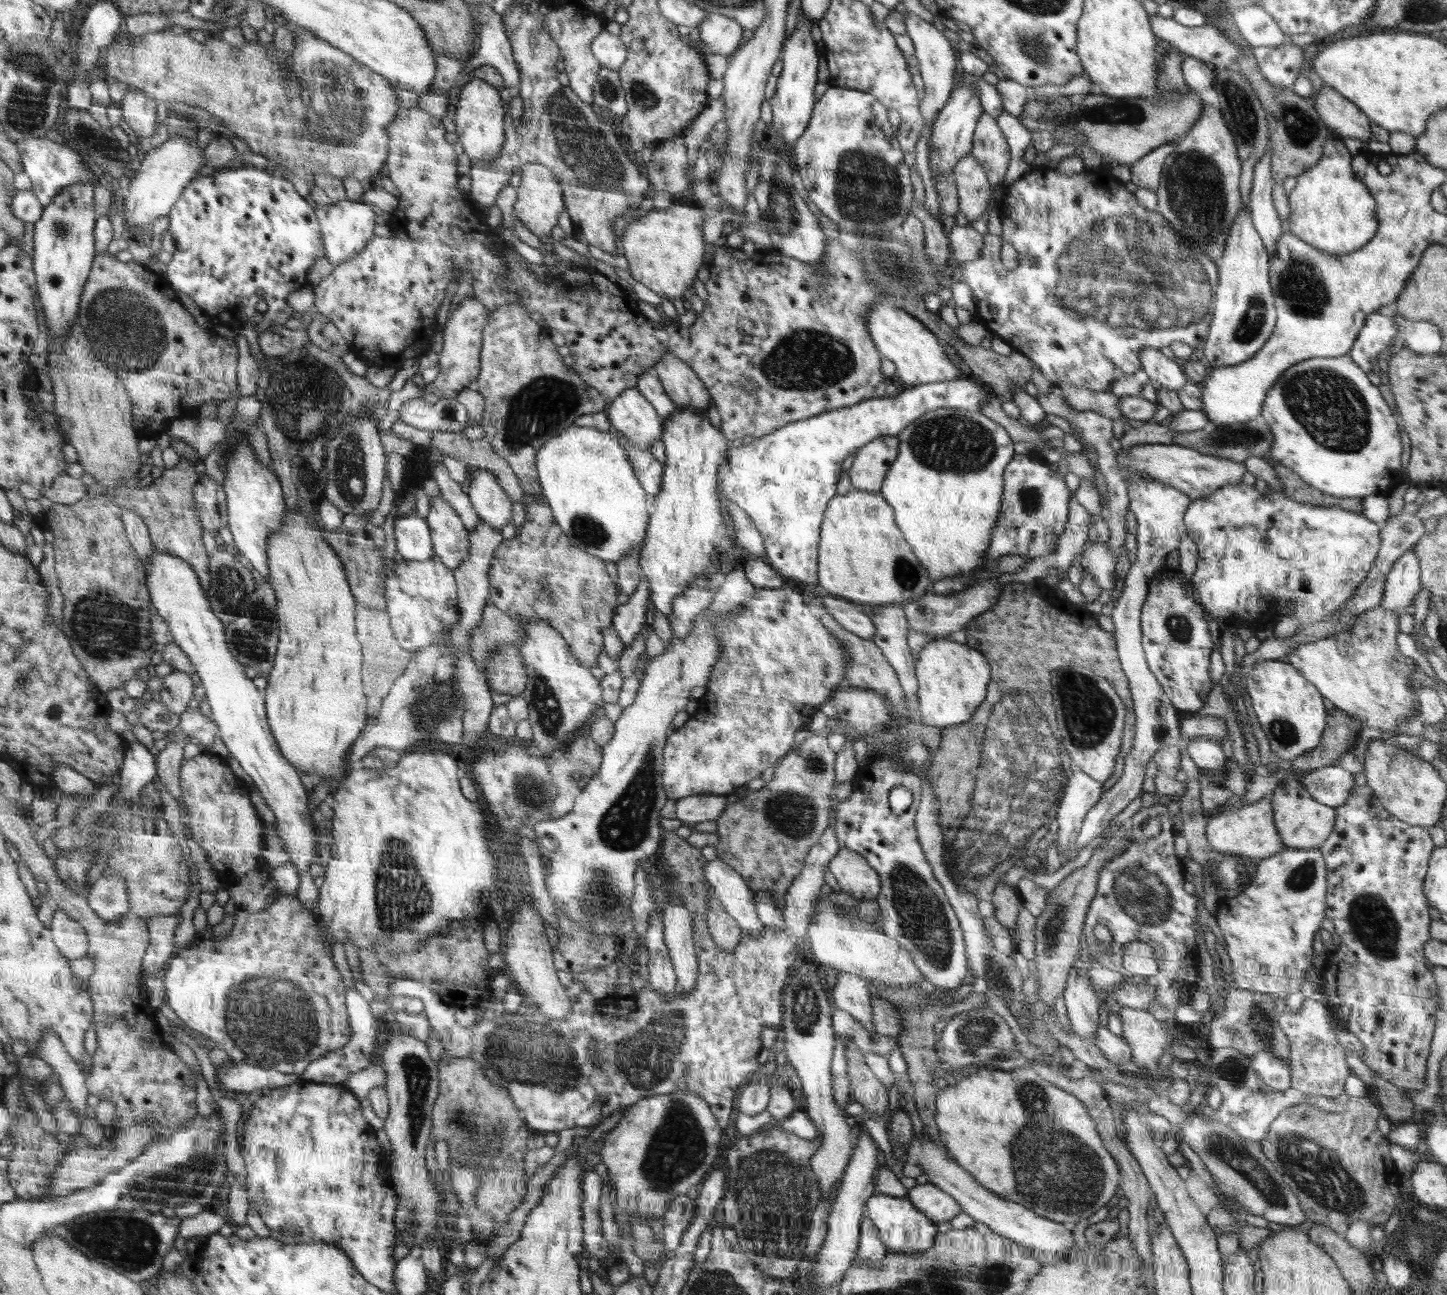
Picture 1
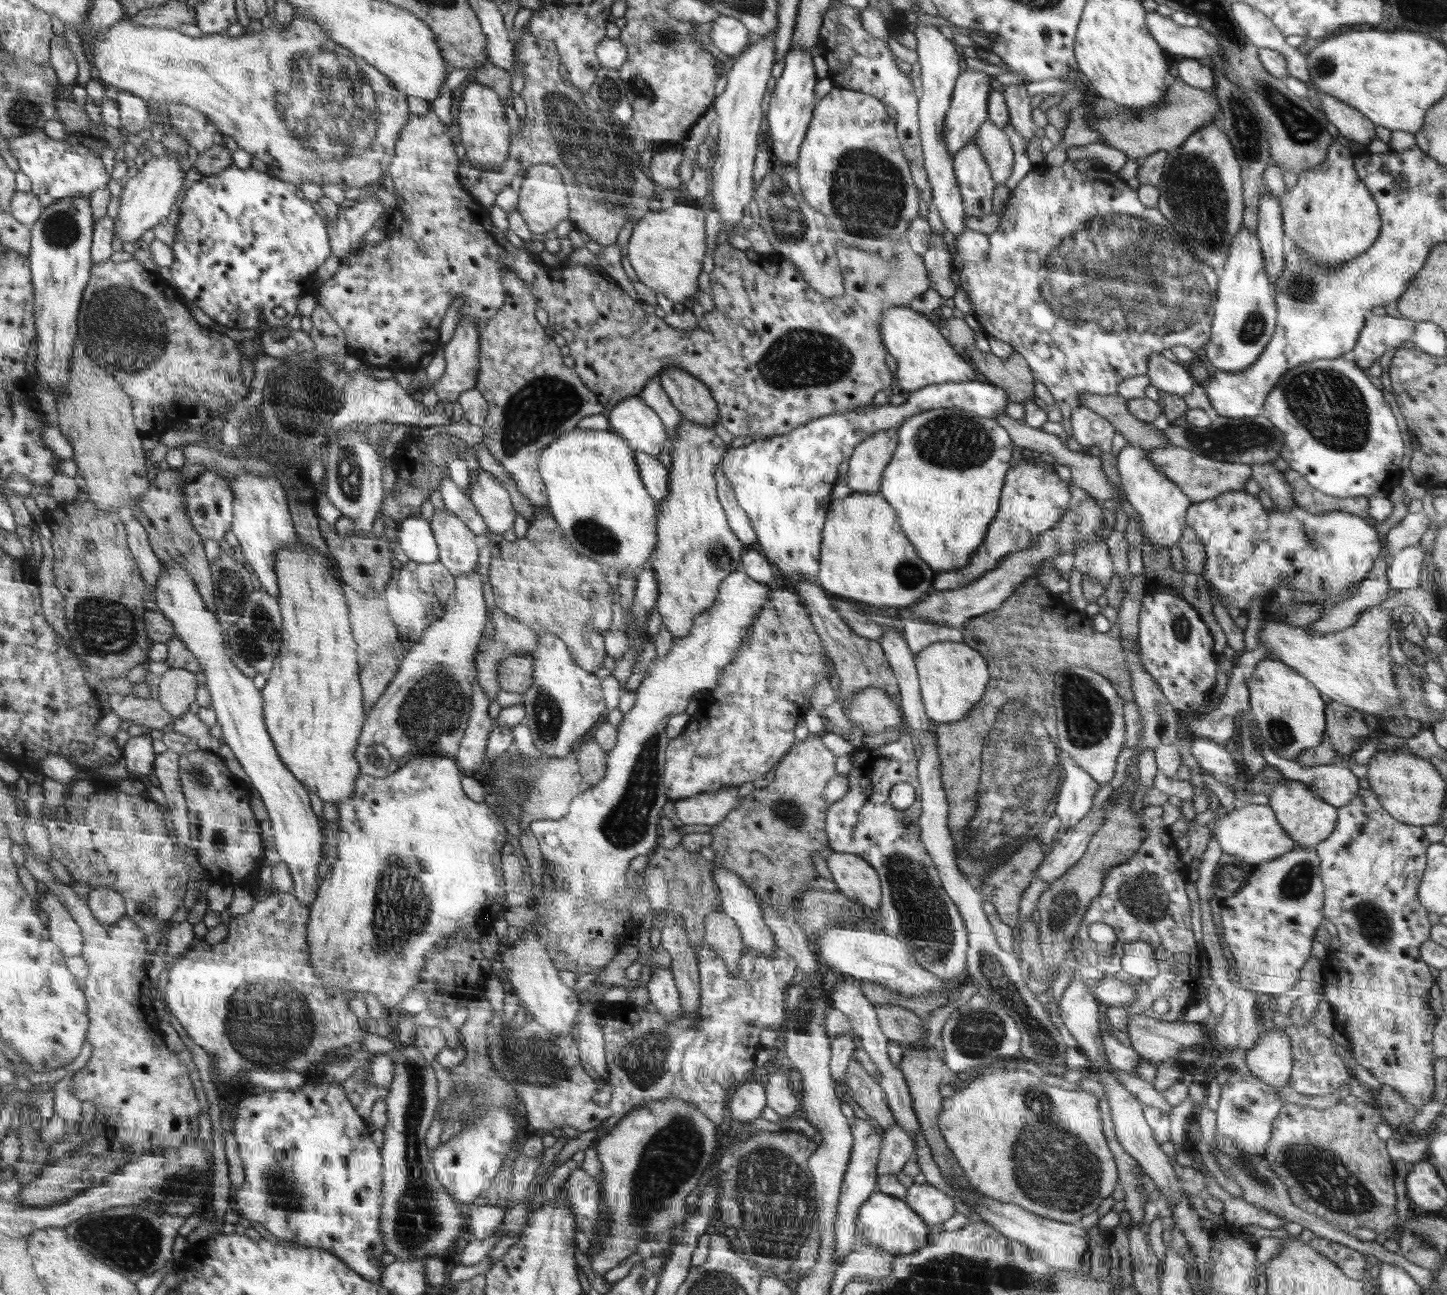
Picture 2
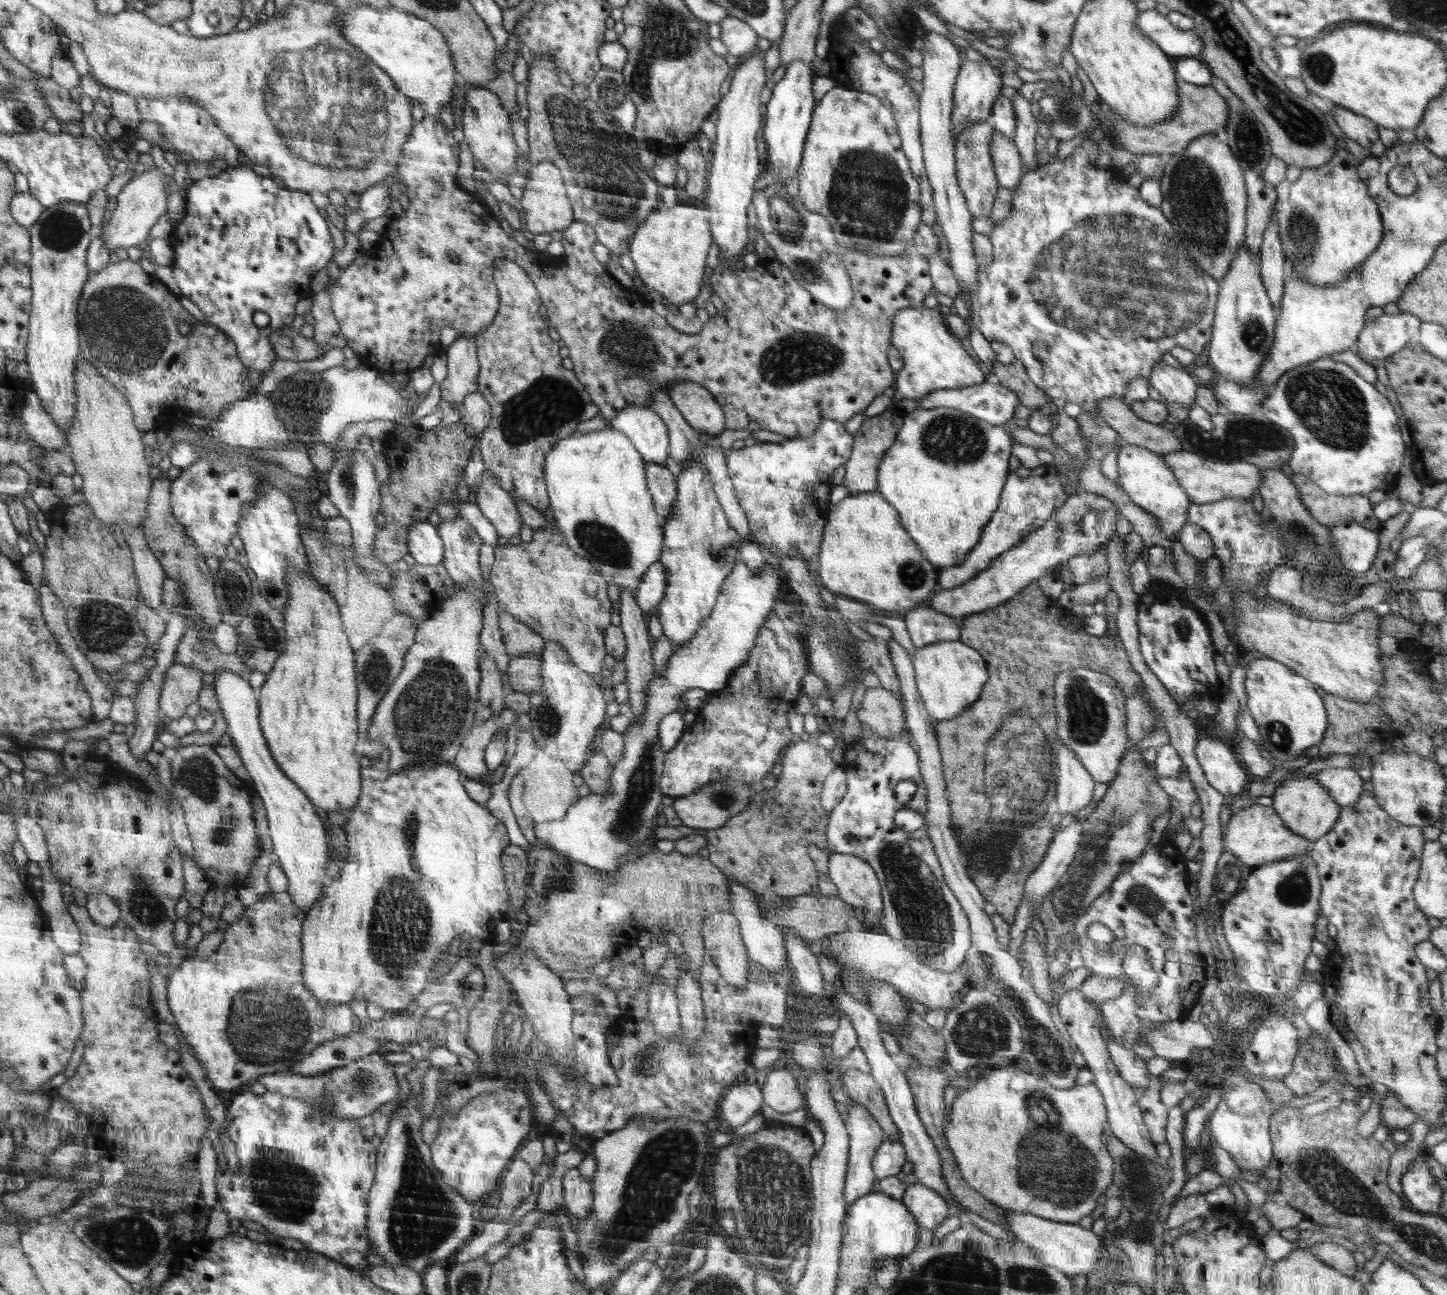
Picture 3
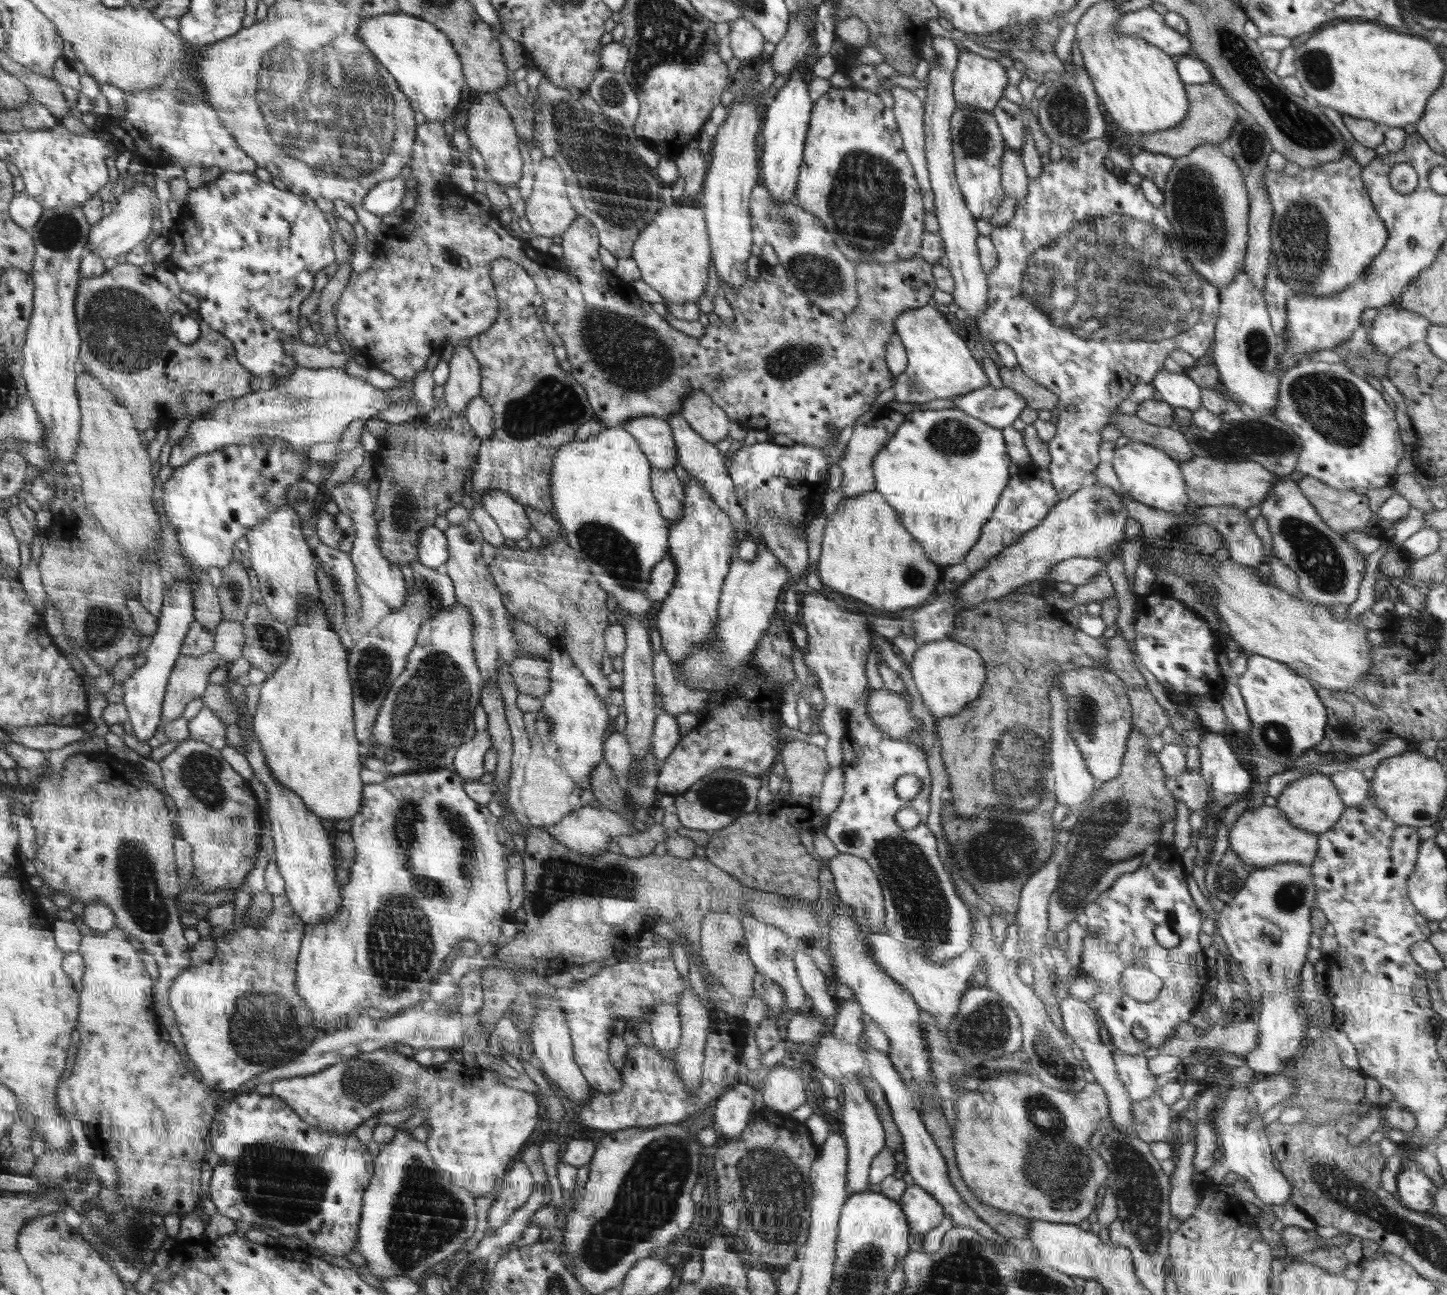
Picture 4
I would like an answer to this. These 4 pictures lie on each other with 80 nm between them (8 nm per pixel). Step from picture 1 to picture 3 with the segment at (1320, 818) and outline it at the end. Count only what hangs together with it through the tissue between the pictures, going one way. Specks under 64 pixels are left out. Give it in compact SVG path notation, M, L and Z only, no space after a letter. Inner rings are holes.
M1310 777L1284 781L1280 787L1276 788L1272 800L1271 807L1278 813L1282 822L1294 834L1302 835L1312 843L1332 830L1341 811L1341 806L1334 802L1334 799L1328 794L1328 789L1322 786L1321 782Z

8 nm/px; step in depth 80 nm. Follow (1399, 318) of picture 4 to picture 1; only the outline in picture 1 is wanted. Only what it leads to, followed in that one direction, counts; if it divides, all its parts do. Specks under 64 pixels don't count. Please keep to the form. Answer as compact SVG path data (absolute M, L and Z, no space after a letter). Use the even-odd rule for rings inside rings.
M1372 313L1364 318L1349 357L1367 374L1373 376L1373 368L1377 365L1378 354L1389 346L1395 334L1398 334L1399 325L1394 318L1380 313Z

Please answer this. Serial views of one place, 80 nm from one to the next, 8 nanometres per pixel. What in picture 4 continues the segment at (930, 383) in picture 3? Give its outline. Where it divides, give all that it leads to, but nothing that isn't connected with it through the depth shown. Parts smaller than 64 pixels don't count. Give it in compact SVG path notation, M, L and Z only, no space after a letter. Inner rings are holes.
M931 305L905 310L896 318L897 335L907 354L907 367L894 383L895 399L898 402L923 403L935 398L955 397L988 386L988 378L966 342L950 328L937 307Z

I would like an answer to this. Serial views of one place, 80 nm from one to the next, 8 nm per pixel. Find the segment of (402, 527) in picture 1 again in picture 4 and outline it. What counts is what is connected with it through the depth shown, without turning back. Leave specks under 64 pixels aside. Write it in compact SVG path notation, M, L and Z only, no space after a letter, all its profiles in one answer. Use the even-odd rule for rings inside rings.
M427 526L421 530L418 542L418 561L428 568L443 569L448 561L448 541L442 530Z

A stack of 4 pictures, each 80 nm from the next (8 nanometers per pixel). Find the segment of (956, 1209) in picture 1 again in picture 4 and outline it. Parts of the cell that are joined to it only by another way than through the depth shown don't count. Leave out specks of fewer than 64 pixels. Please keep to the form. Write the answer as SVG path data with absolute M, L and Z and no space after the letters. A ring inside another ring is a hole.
M914 1185L907 1188L904 1196L898 1202L910 1226L915 1230L916 1236L919 1233L926 1234L946 1218L941 1204L921 1186Z

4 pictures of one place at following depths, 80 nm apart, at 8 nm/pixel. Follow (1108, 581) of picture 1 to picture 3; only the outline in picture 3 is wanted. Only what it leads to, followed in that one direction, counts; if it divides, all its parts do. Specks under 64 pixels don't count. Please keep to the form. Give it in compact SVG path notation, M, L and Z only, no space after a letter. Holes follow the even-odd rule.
M1102 547L1092 555L1074 556L1066 563L1076 585L1088 582L1096 577L1107 576L1109 571L1109 564Z

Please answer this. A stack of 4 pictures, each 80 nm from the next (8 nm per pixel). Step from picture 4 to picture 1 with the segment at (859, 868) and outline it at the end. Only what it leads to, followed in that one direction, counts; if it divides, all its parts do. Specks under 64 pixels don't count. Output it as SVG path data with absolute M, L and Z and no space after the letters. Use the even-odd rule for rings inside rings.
M840 848L829 862L828 870L840 884L841 891L858 900L877 899L881 884L879 874L855 850Z

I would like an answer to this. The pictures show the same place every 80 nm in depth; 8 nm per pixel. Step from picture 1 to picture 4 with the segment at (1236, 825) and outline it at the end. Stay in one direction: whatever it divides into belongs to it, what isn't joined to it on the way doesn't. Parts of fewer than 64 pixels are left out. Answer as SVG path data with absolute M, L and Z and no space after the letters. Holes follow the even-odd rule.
M1264 804L1247 809L1236 820L1229 831L1229 848L1247 865L1271 867L1280 863L1298 863L1310 866L1318 850L1318 837L1315 832L1292 826L1277 805Z

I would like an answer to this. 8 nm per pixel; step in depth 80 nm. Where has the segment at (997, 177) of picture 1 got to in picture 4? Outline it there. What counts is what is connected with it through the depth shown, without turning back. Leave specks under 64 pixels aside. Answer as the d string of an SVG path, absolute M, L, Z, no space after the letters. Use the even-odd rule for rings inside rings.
M1008 145L1005 146L1001 158L1001 183L1005 196L1013 198L1016 202L1025 199L1029 176L1019 154Z

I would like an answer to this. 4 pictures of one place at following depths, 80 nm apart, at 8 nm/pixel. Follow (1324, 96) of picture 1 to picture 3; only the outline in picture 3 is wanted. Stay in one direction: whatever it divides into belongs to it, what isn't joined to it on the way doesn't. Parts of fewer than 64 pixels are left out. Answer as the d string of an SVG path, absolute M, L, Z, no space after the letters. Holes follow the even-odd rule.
M1333 106L1331 115L1336 124L1340 126L1340 130L1348 138L1358 142L1360 146L1368 148L1379 139L1379 125L1369 118L1356 114L1351 110L1344 110L1340 106Z

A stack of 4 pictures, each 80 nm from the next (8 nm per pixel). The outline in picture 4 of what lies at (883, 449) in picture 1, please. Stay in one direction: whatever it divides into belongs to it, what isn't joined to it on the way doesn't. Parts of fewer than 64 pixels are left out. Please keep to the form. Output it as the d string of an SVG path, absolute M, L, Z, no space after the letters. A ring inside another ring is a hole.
M885 405L880 410L871 411L857 419L857 422L852 426L852 438L850 438L844 455L838 463L842 469L842 483L839 489L844 492L844 498L874 491L875 480L872 472L872 461L878 452L884 449L888 441L894 437L905 418L900 412L896 412Z

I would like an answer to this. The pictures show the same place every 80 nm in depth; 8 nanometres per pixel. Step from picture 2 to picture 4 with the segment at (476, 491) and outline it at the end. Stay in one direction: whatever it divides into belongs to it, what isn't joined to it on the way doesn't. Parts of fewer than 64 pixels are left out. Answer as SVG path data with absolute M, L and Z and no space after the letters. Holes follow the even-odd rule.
M488 490L482 495L483 509L496 521L501 533L509 542L526 538L530 521L525 506L500 490Z

